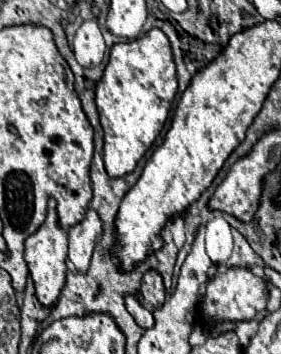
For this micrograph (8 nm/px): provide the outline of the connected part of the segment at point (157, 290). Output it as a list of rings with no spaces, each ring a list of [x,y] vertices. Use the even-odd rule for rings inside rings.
[[[147,270],[141,280],[141,296],[145,306],[159,308],[165,302],[165,286],[163,278],[157,270]]]

